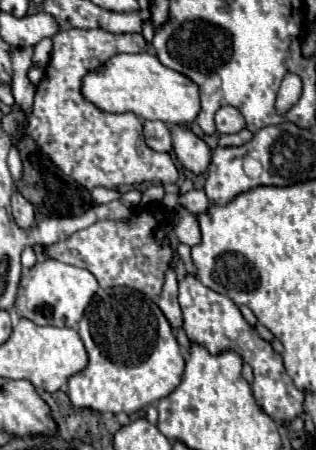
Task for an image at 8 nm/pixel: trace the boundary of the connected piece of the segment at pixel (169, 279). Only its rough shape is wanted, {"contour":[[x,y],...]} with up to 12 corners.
{"contour":[[176,272],[164,274],[158,306],[172,328],[180,328]]}

